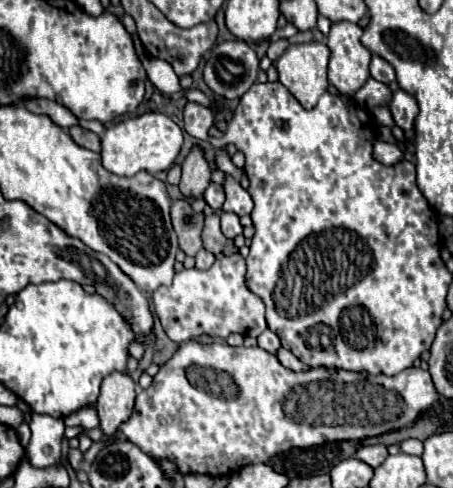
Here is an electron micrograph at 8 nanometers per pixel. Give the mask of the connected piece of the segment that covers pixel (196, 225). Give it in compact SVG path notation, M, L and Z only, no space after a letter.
M177 199L173 201L171 217L175 233L179 237L179 247L185 251L185 255L195 257L197 251L203 247L201 231L203 231L205 213L195 213L187 199Z

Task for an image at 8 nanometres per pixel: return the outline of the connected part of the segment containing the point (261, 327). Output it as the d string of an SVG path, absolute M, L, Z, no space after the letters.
M239 253L229 257L217 257L217 261L201 271L197 267L183 269L175 273L169 287L159 287L153 293L155 313L167 333L175 343L185 343L193 337L221 337L227 339L231 333L241 333L247 337L259 337L265 329L265 305L253 295L245 285L245 259Z

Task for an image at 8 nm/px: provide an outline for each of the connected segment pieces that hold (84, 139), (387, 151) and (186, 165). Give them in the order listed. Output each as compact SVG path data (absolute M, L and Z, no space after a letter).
M79 125L71 127L69 129L69 135L73 137L73 141L85 149L91 149L91 151L101 151L101 135L93 133L93 131L87 131Z
M375 141L373 143L373 155L383 165L395 165L403 159L401 149L395 143L385 143L385 141Z
M193 145L191 153L183 161L183 177L179 189L185 197L201 197L211 181L211 167L199 145Z

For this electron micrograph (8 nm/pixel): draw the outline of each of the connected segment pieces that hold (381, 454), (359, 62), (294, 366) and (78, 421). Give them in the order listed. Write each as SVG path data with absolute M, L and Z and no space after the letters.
M371 445L371 447L361 447L355 457L365 461L371 467L379 467L387 455L389 455L389 451L385 445Z
M351 21L333 23L327 35L327 47L331 49L329 83L351 97L369 79L371 51L363 47L361 35L363 29Z
M279 349L279 353L277 353L277 359L281 361L281 365L285 365L287 369L291 369L291 371L307 371L309 367L305 365L305 363L301 363L291 351L287 351L287 349Z
M83 407L83 411L75 411L65 419L67 427L75 427L81 425L85 429L95 429L99 427L99 415L95 411L95 407Z

